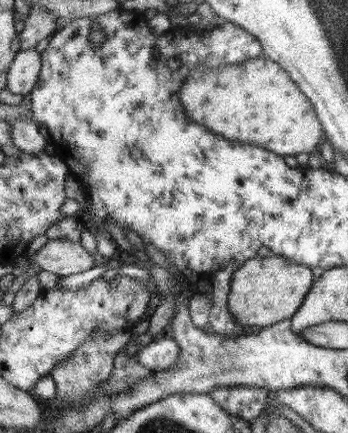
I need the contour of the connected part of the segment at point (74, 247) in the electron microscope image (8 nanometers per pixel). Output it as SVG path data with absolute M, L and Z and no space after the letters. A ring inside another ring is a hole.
M48 239L30 258L41 270L68 276L77 272L90 270L95 266L95 258L79 242L66 239Z

